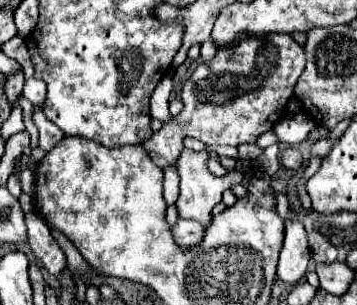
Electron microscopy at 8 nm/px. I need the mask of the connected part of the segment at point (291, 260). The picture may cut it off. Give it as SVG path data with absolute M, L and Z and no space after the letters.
M285 220L285 242L279 256L277 276L281 282L297 284L307 272L309 264L309 244L307 232L299 220Z

